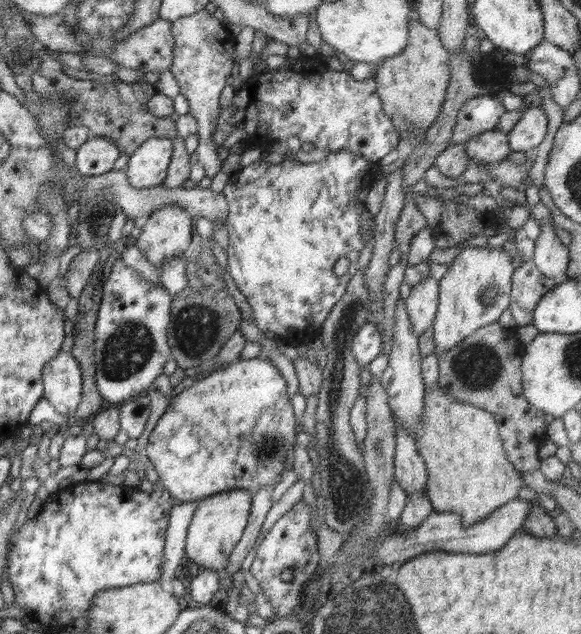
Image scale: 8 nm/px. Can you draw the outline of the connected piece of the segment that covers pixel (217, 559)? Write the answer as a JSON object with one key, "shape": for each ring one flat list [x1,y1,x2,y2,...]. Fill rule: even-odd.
{"shape":[[246,490,223,491,200,500,196,505,196,512,188,526,185,541,186,560,196,563,204,569,218,570,220,585,226,591,234,588,233,579,226,573,226,563,230,554,240,541,247,521,251,515,252,495]]}

